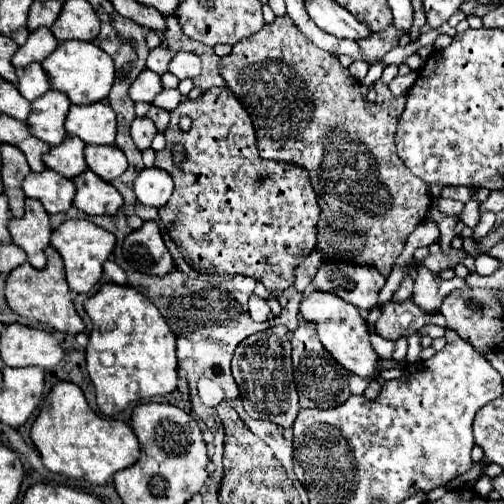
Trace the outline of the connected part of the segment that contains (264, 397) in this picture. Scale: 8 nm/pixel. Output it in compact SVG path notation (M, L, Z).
M278 325L278 327L272 327L272 329L266 329L262 333L254 333L250 335L248 339L244 339L238 347L236 347L236 353L232 357L232 375L238 383L238 389L240 389L240 397L242 397L242 403L244 403L244 409L250 417L254 419L264 419L264 421L272 421L280 427L290 427L300 411L300 405L298 405L298 391L294 387L294 377L292 377L292 363L290 363L290 341L286 337L288 329Z

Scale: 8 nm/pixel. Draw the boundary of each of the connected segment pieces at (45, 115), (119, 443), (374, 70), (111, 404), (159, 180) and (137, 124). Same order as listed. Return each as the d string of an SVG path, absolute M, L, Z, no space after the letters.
M54 89L44 93L40 99L32 101L32 113L26 121L30 133L50 143L52 147L62 143L62 139L68 135L64 129L64 121L70 105L72 105L70 99L66 99L62 91Z
M60 381L50 391L32 425L30 439L34 441L42 463L52 473L84 479L92 485L110 483L114 473L130 467L140 457L140 447L134 431L124 421L98 417L90 409L82 389L70 381Z
M378 62L370 65L368 73L364 80L361 81L361 85L368 87L382 76L385 66Z
M104 283L102 289L84 303L92 319L92 333L86 347L90 379L96 387L98 409L114 417L142 397L166 395L176 389L176 335L152 301L130 285Z
M158 167L142 169L138 179L134 181L134 193L142 205L150 207L162 207L168 203L172 195L172 177L168 171L162 171Z
M144 117L144 119L134 119L134 123L130 127L130 133L132 133L132 139L134 139L136 147L140 151L144 151L144 149L150 147L150 143L152 143L154 135L158 133L158 129L156 129L156 125L154 125L152 119Z

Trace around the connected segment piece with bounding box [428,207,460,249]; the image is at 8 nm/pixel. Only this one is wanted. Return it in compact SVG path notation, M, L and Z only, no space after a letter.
M430 207L428 211L428 219L434 221L440 229L440 245L442 249L450 249L450 241L454 239L454 227L456 223L460 223L460 215L440 215L438 207Z

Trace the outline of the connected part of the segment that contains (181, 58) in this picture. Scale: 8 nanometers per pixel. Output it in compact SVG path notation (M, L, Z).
M180 51L176 53L176 57L170 61L168 67L170 73L174 73L178 79L194 79L196 75L200 75L202 71L202 61L196 53L188 53L188 51Z

